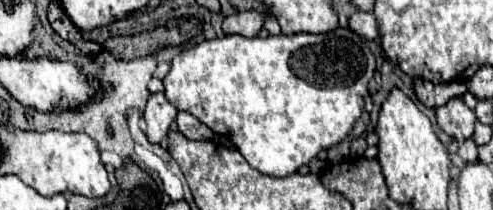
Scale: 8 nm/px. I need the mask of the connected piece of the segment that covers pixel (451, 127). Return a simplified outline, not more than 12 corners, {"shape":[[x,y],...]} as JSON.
{"shape":[[461,98],[437,108],[437,124],[457,142],[473,136],[475,112]]}

